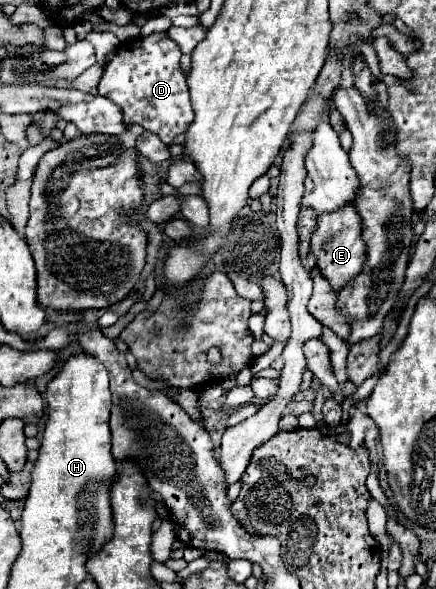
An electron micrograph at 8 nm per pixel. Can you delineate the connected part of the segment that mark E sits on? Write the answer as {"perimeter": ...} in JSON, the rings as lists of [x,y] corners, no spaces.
{"perimeter":[[[352,204],[334,214],[322,214],[318,220],[318,232],[312,236],[310,250],[314,256],[318,256],[318,270],[326,276],[326,280],[330,280],[336,290],[358,276],[366,262],[366,244],[362,240],[362,226],[356,206]]]}

